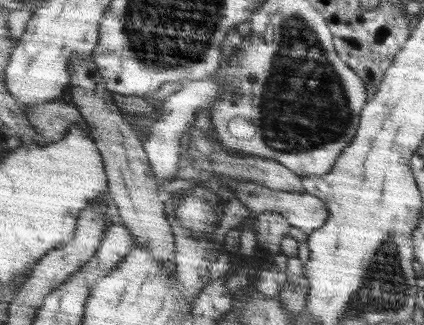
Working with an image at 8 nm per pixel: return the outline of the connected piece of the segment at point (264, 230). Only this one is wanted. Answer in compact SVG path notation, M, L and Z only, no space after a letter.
M264 212L256 224L257 246L266 248L271 256L281 254L282 239L288 235L291 224L278 212Z

